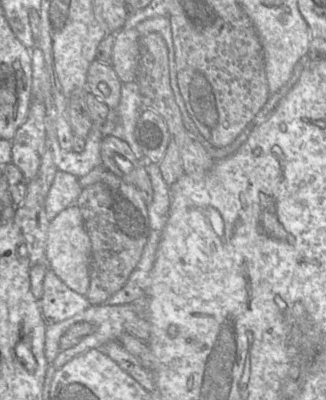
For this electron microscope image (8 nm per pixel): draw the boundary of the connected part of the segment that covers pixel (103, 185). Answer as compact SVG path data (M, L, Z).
M105 170L96 183L82 190L76 206L80 209L92 246L89 268L90 285L85 296L91 305L101 305L126 284L141 258L150 232L148 207L135 185L124 182L108 170Z

